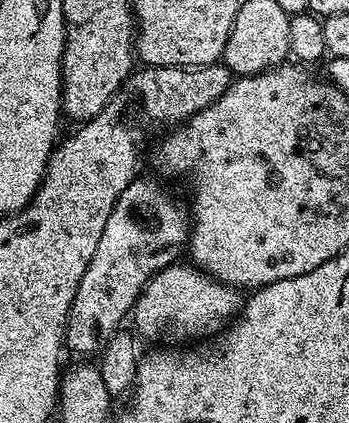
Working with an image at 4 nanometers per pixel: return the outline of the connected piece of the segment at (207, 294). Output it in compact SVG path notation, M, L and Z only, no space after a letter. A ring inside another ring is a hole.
M175 263L158 272L145 286L132 310L132 321L144 337L198 337L217 334L236 314L238 309L230 305L226 309L226 293L233 289L203 273L197 266Z

